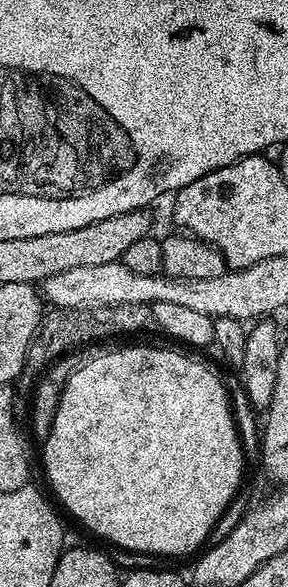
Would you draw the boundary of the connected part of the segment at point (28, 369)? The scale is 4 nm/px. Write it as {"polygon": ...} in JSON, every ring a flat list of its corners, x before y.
{"polygon":[[101,305,100,307,56,307,44,314,43,322,35,333,35,341,29,345,23,362,23,371,18,377,27,389,34,388,37,376,46,371,56,359,83,349,86,343,99,343,102,339,115,339,118,335,131,335,134,331,152,330,151,308,141,305]]}

